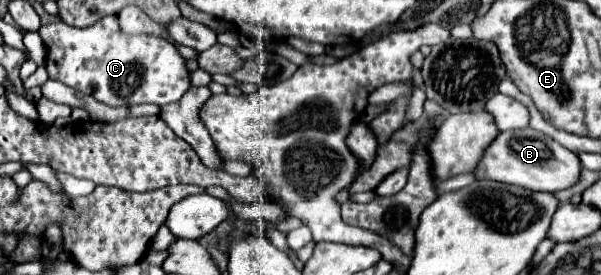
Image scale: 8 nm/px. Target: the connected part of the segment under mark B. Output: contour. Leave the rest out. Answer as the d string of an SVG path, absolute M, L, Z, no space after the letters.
M525 127L517 131L499 133L497 139L487 147L483 159L479 161L475 169L475 175L477 179L493 179L493 181L509 183L509 185L519 185L531 191L557 193L561 189L575 185L581 177L581 169L583 167L577 153L559 145L549 135L543 135L541 131L535 131L531 127Z

